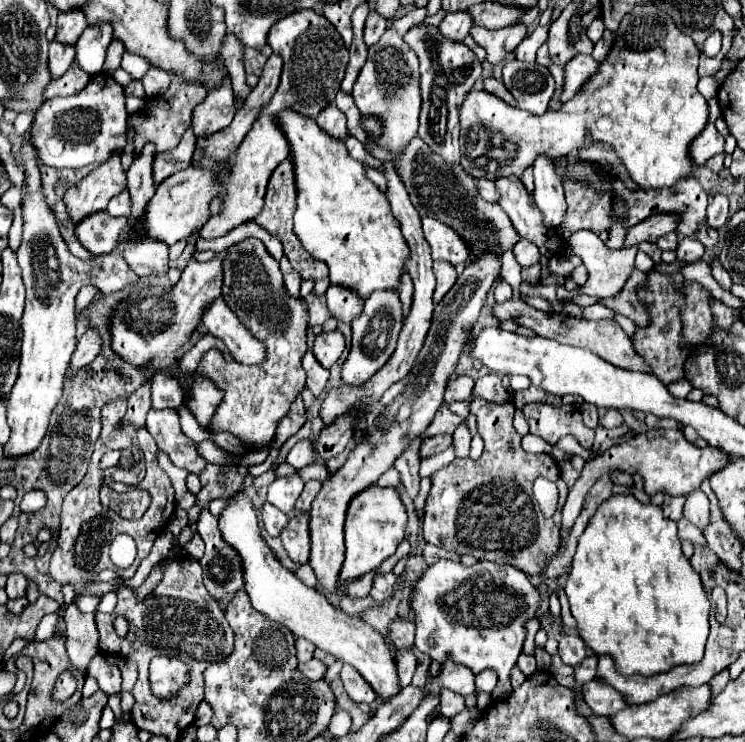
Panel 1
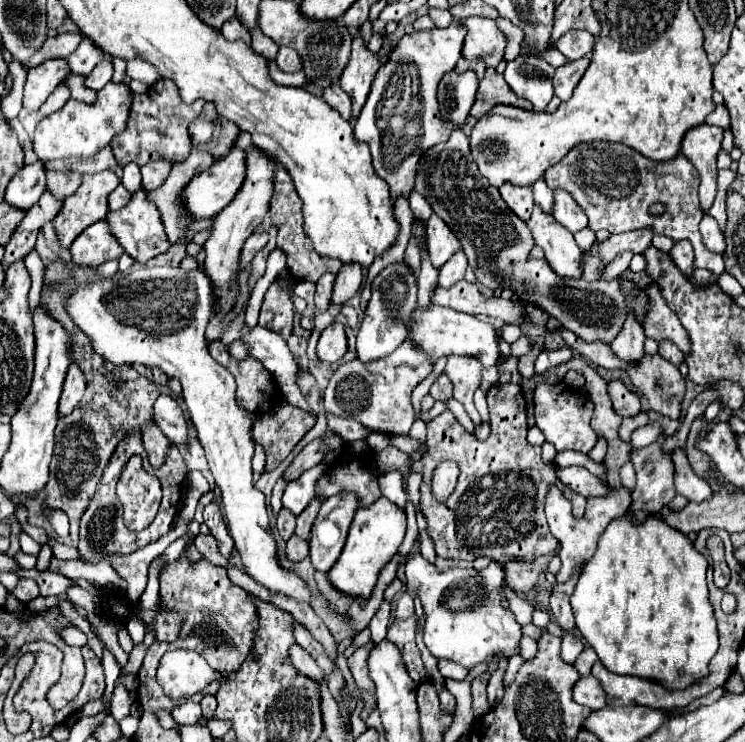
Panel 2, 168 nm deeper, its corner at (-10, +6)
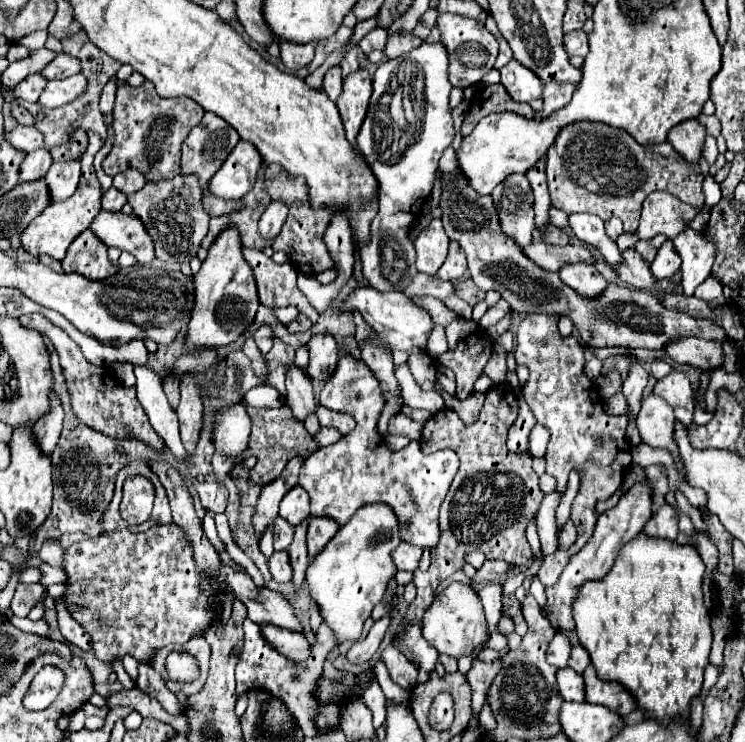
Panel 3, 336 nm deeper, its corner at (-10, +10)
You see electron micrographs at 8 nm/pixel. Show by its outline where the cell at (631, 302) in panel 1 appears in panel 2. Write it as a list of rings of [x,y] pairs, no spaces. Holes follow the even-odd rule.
[[[650,284],[646,288],[646,294],[650,296],[650,312],[646,314],[646,336],[662,342],[662,340],[670,340],[676,342],[676,346],[686,354],[690,354],[690,336],[686,334],[686,328],[680,324],[678,316],[668,308],[666,300],[662,298],[660,290],[656,284]]]

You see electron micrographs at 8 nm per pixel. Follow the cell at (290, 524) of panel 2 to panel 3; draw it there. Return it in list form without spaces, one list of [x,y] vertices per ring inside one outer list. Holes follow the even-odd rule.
[[[282,516],[274,520],[274,550],[286,550],[292,542],[294,536],[294,526],[286,522]]]

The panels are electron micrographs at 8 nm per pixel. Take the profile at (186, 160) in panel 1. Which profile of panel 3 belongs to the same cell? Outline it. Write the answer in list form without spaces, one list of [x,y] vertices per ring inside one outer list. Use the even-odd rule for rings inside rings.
[[[130,168],[130,170],[114,176],[114,188],[122,190],[124,194],[134,194],[134,192],[138,192],[144,184],[146,184],[146,178],[144,178],[144,174],[142,174],[140,170],[136,170],[136,168]]]

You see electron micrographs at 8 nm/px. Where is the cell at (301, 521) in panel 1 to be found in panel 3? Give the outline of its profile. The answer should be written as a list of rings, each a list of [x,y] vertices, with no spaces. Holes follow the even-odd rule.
[[[280,550],[280,552],[274,552],[270,556],[270,572],[274,576],[276,582],[284,584],[292,578],[292,566],[290,566],[290,556],[286,550]]]

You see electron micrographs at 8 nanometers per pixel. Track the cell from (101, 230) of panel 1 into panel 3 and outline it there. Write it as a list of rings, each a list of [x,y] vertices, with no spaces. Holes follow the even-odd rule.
[[[84,230],[68,248],[62,260],[64,272],[78,272],[92,280],[104,280],[118,272],[118,266],[108,260],[108,246],[92,230]],[[114,268],[114,272],[112,272]]]

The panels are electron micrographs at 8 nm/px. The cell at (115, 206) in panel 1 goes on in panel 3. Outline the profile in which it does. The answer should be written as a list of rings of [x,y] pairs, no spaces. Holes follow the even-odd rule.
[[[114,186],[102,196],[102,208],[104,210],[122,210],[124,204],[126,204],[126,194],[116,190]]]

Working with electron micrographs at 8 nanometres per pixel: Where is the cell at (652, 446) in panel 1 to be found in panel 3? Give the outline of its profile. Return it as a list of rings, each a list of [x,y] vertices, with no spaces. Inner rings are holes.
[[[646,478],[644,482],[636,482],[624,496],[620,496],[620,502],[612,508],[606,510],[604,514],[600,514],[596,530],[592,534],[592,538],[586,542],[586,546],[574,554],[568,562],[568,566],[564,568],[560,580],[556,582],[556,586],[546,588],[546,596],[548,596],[548,604],[544,608],[544,616],[550,620],[550,624],[556,630],[572,630],[574,628],[574,620],[570,614],[570,604],[576,596],[578,586],[584,580],[600,580],[608,574],[608,570],[612,568],[620,548],[624,544],[628,544],[632,538],[638,536],[638,532],[646,526],[646,522],[652,518],[652,484]]]

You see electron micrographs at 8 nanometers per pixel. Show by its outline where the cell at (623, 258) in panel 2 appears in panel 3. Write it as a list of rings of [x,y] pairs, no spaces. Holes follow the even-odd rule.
[[[654,192],[642,204],[642,218],[640,218],[638,232],[622,234],[616,240],[616,244],[620,252],[624,252],[628,248],[634,248],[640,238],[652,238],[656,234],[664,234],[670,240],[674,240],[682,230],[686,230],[686,226],[696,214],[698,208],[682,204],[672,194]]]

